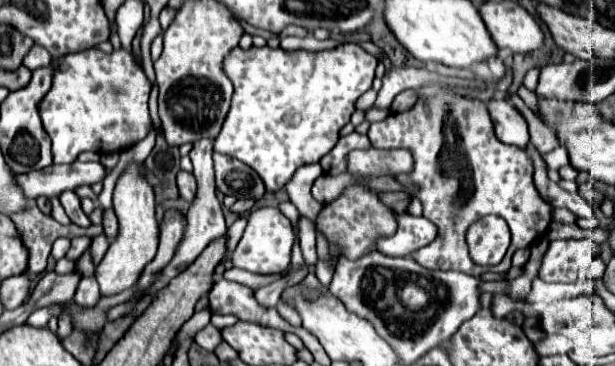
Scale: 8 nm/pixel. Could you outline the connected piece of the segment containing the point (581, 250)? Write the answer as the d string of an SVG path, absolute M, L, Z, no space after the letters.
M553 240L543 256L539 278L545 282L573 283L579 278L579 270L587 266L599 248L593 240Z

